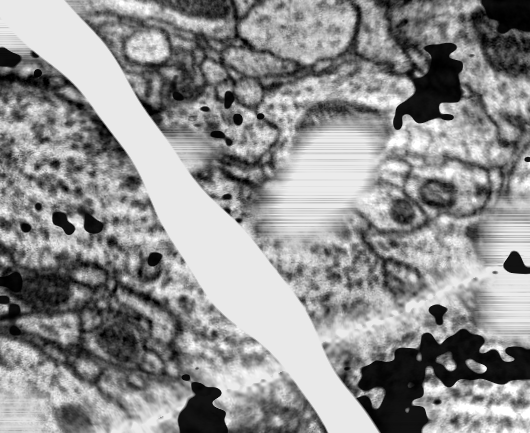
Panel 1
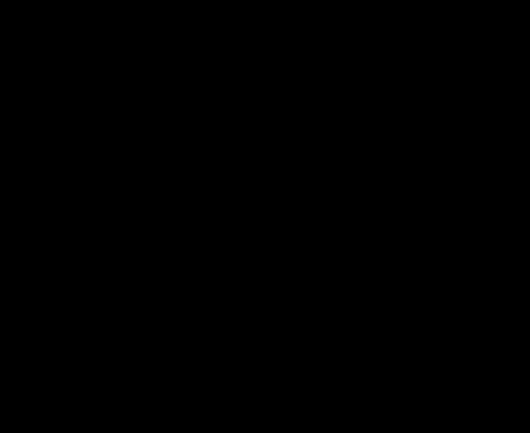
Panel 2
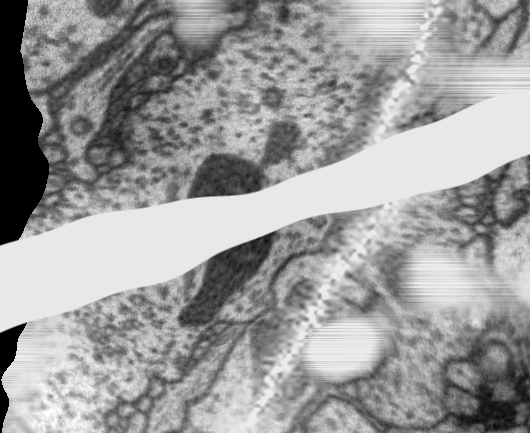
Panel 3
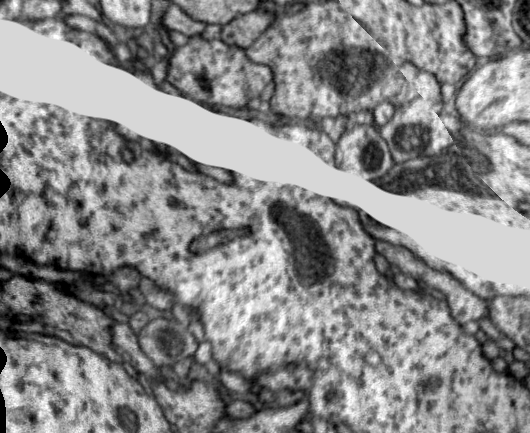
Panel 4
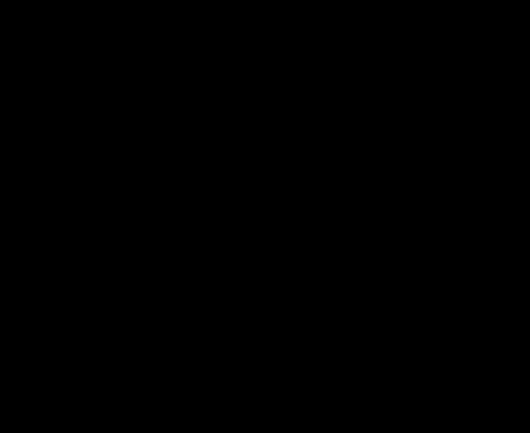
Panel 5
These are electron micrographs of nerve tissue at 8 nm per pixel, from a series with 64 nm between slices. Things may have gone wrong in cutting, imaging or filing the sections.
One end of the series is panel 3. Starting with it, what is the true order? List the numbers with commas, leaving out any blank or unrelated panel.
3, 4, 1

